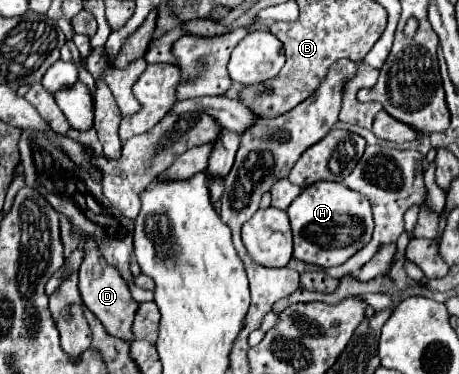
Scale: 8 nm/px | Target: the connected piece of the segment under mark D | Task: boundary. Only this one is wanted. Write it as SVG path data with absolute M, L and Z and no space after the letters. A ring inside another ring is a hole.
M92 237L82 239L82 251L84 251L84 259L82 259L82 265L78 271L78 275L80 275L78 287L80 287L82 301L102 321L102 325L106 327L106 331L110 335L120 337L124 341L130 341L130 323L134 319L134 311L136 311L138 303L132 299L130 289L124 283L124 279L118 275L118 271L102 259L98 243ZM96 271L98 271L98 275L96 275Z

